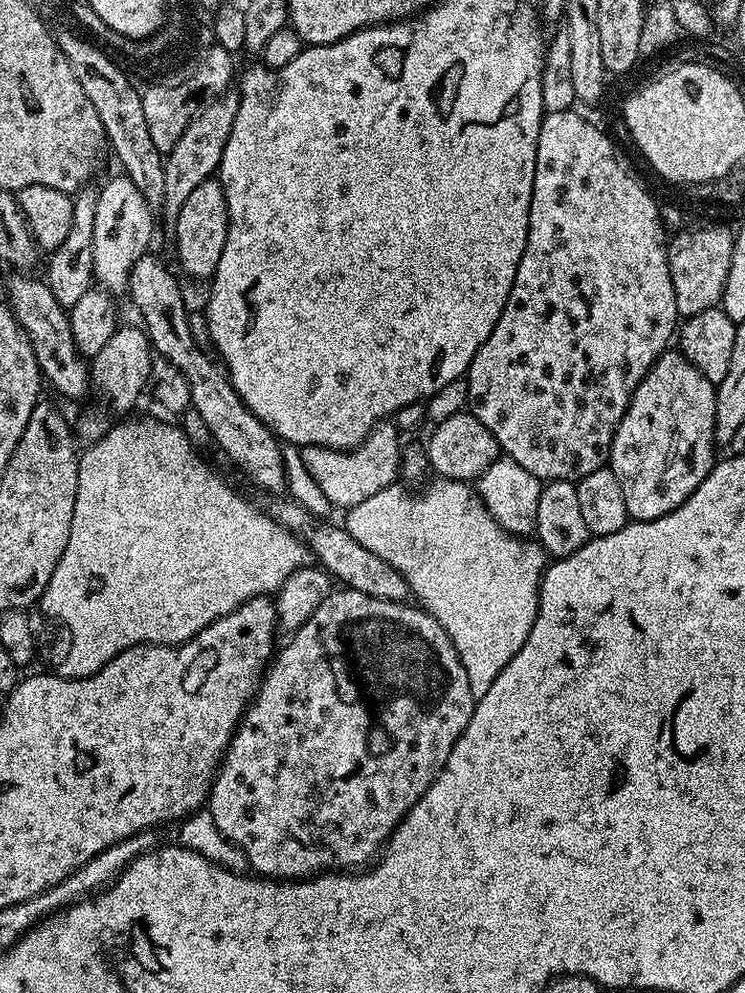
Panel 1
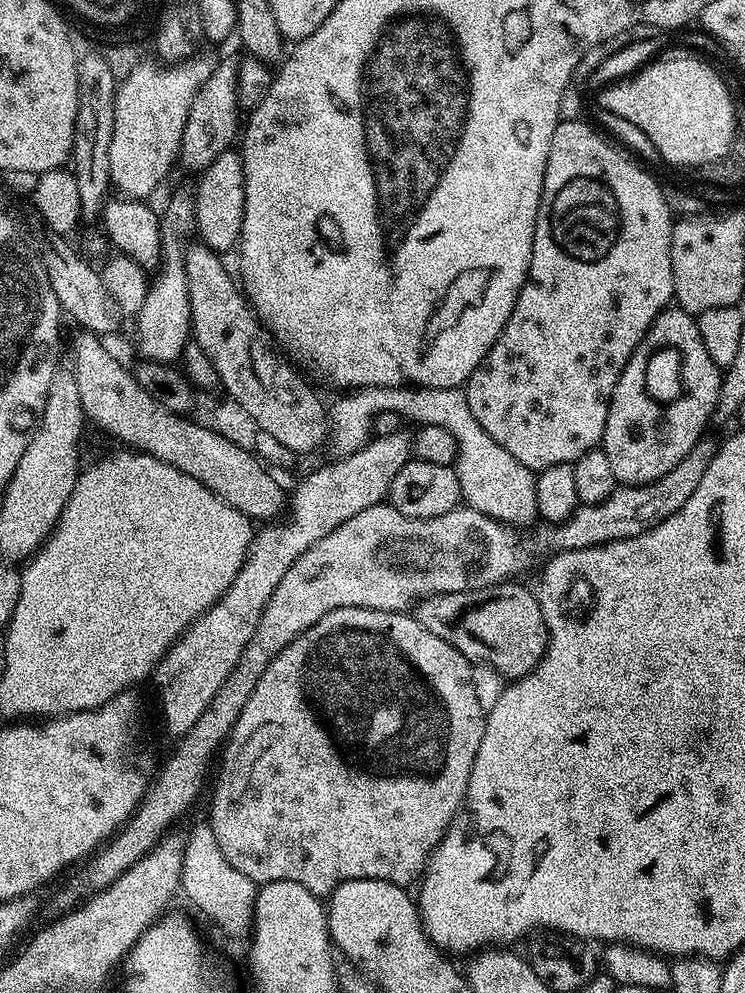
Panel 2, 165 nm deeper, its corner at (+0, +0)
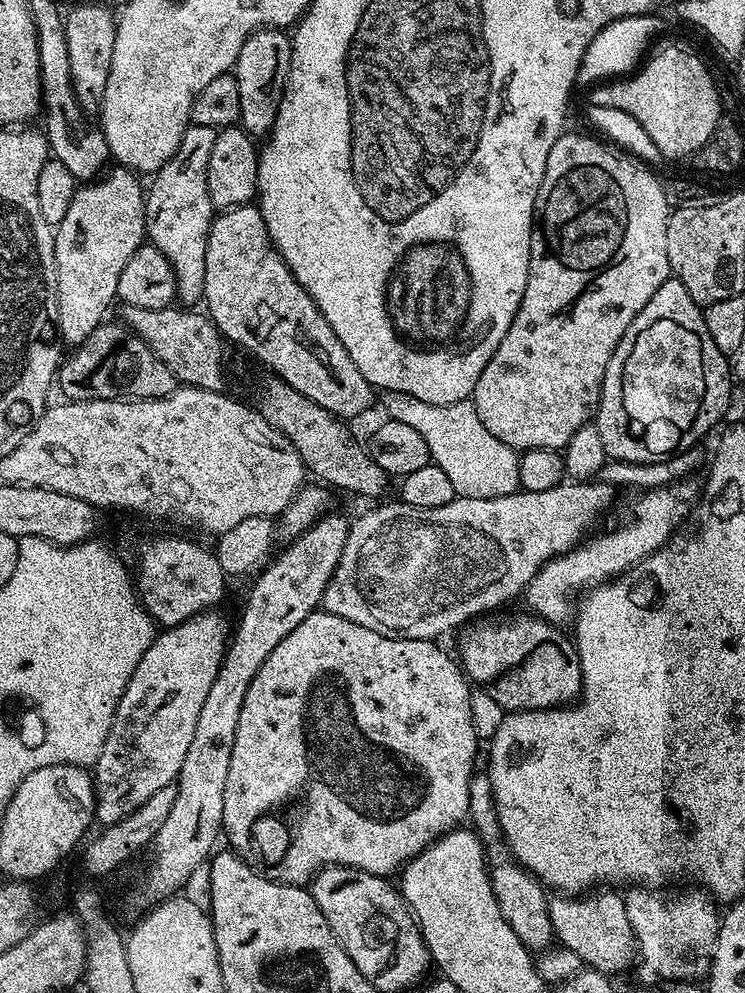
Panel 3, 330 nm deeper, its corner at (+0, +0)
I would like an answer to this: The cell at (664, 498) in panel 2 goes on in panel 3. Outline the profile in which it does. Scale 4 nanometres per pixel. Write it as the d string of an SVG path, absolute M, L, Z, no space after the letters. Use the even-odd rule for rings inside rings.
M561 482L552 489L534 490L533 492L517 490L514 493L494 498L456 496L454 500L446 502L445 505L433 508L423 508L403 502L380 504L377 508L362 513L357 520L353 519L349 523L346 546L342 546L342 558L338 558L338 566L324 591L323 611L338 614L338 618L346 618L350 622L358 622L358 626L366 626L366 630L374 630L378 634L390 638L435 641L440 638L436 636L442 635L443 632L452 632L459 624L467 625L469 622L483 617L480 616L483 612L488 612L491 608L502 607L507 600L512 599L519 592L521 595L534 578L534 574L538 574L538 570L542 570L542 566L546 566L546 562L550 562L556 556L561 556L563 552L569 552L597 527L597 525L595 526L596 519L611 506L612 494L614 494L614 488L601 482Z

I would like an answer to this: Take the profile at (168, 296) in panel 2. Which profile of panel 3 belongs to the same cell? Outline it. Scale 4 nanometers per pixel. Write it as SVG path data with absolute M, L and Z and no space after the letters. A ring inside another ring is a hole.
M189 126L184 132L178 150L151 177L144 198L147 243L153 244L172 263L176 279L176 295L184 306L196 306L203 301L203 283L206 275L207 238L214 219L210 202L210 186L206 182L206 166L214 151L217 129Z

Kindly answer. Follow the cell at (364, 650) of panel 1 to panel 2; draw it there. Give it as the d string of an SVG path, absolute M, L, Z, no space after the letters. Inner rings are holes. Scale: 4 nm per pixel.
M346 606L338 610L330 610L330 614L326 614L318 622L314 622L314 626L306 629L301 636L296 636L294 642L290 642L290 646L286 646L286 650L282 650L276 655L270 662L270 666L266 666L262 678L258 678L258 682L254 686L254 694L250 694L242 714L238 714L236 724L232 727L231 736L223 745L222 756L224 752L224 761L220 764L220 777L216 780L216 789L212 792L212 819L210 819L210 825L215 838L218 840L218 845L222 848L222 853L226 856L226 861L230 862L235 870L240 870L242 874L246 874L246 877L252 879L257 886L278 882L279 880L289 880L306 886L306 890L310 890L317 898L331 896L334 889L342 882L350 882L351 880L385 880L391 884L401 886L409 886L408 884L412 883L412 885L415 885L421 879L432 851L440 845L444 833L447 832L448 827L452 825L452 821L456 819L461 811L464 795L470 782L472 767L474 766L474 758L478 754L478 746L482 746L486 708L476 693L476 687L472 681L473 671L474 668L470 661L454 646L450 646L450 642L438 638L438 634L431 632L424 624L423 619L416 617L415 620L412 614L408 612L387 612L386 610L374 610L373 608Z

